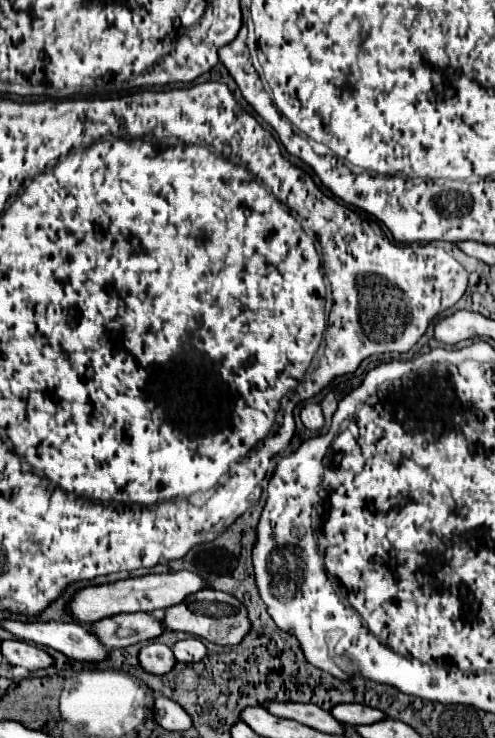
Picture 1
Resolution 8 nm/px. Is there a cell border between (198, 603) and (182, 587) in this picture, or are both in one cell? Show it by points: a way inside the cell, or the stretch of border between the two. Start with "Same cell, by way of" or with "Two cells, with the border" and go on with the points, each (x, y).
Two cells, with the border (166, 609), (172, 608), (173, 606), (178, 606), (179, 604), (182, 604), (188, 597), (190, 597), (190, 595), (196, 594), (201, 590), (208, 589)

